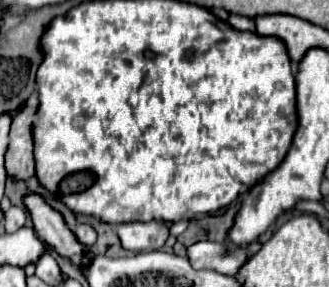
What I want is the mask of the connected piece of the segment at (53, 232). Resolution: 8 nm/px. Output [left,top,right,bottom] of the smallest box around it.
[23,194,89,258]

